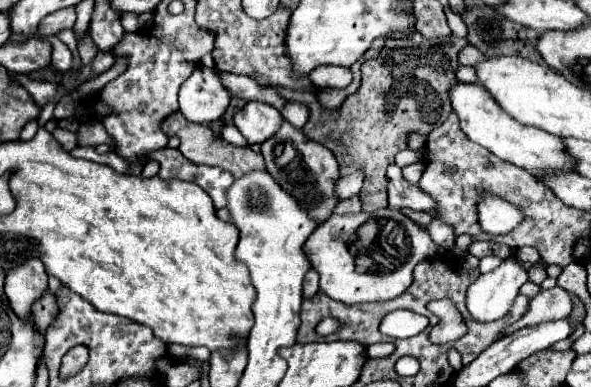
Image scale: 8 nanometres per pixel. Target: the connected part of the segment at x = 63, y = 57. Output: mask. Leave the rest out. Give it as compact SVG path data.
M38 35L38 37L48 39L53 46L51 65L61 72L68 71L73 62L73 54L67 45L60 41L55 35Z

